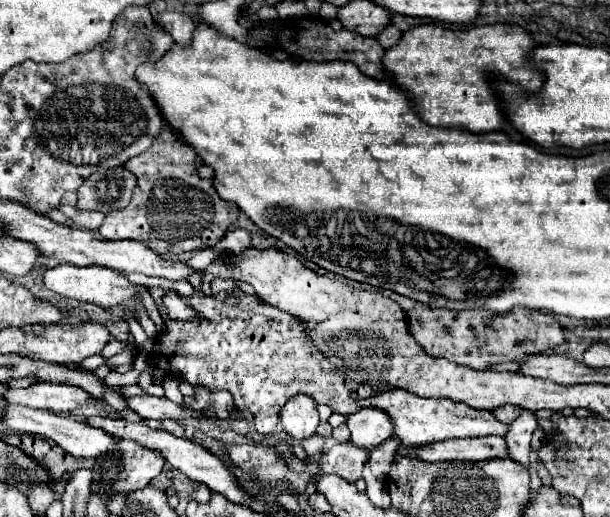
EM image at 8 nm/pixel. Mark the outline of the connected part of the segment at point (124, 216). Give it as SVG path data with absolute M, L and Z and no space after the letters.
M163 126L147 152L125 162L125 168L137 178L133 198L125 210L105 216L99 236L103 240L139 240L159 256L213 248L235 228L239 208L221 200L211 180L201 180L197 176L195 160L195 150L179 142L173 132Z

